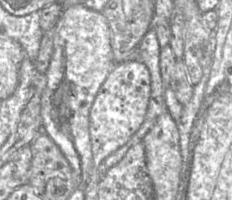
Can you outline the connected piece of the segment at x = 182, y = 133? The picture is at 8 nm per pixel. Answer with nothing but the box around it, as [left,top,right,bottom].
[178,74,210,163]

